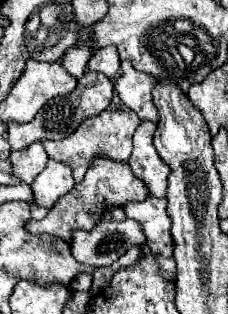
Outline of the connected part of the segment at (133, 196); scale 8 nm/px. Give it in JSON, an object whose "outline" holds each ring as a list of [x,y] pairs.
{"outline":[[[98,158],[98,160],[92,162],[92,168],[86,172],[84,180],[80,184],[76,184],[70,194],[60,198],[44,220],[38,220],[38,222],[30,220],[26,224],[26,228],[32,234],[60,236],[64,242],[70,244],[74,230],[92,230],[94,220],[88,214],[90,210],[96,212],[98,216],[102,216],[114,204],[122,206],[126,202],[136,202],[136,200],[140,202],[140,200],[146,200],[146,198],[148,198],[146,186],[140,180],[136,180],[136,176],[132,174],[132,170],[130,170],[130,166],[126,162],[112,162],[112,160]]]}

